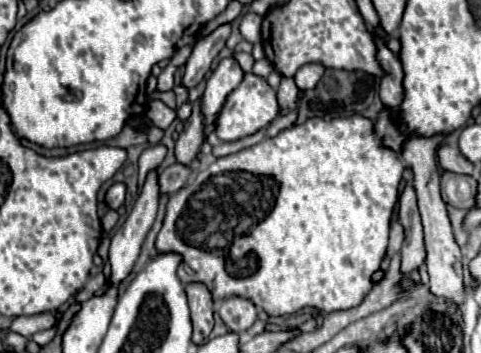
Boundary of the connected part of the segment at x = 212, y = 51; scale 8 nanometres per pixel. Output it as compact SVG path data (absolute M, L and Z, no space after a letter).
M224 23L224 25L216 27L212 33L204 35L196 41L196 45L192 49L192 55L188 57L188 61L184 65L182 87L192 89L204 79L204 75L210 71L210 65L216 59L216 55L224 49L230 31L232 31L232 25Z

